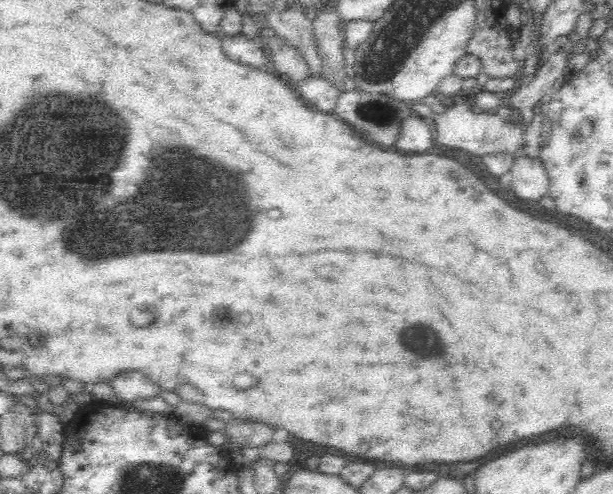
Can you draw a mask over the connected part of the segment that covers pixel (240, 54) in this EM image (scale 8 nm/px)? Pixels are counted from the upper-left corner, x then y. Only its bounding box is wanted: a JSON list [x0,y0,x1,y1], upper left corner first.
[220,34,270,69]

